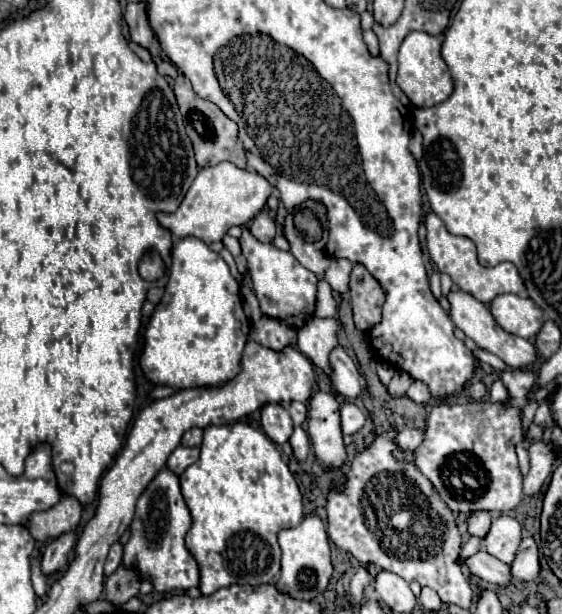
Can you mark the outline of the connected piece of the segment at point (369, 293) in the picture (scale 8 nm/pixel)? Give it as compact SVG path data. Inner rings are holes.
M356 265L350 275L350 303L354 311L356 329L366 331L380 321L380 307L384 303L384 291L364 265Z

